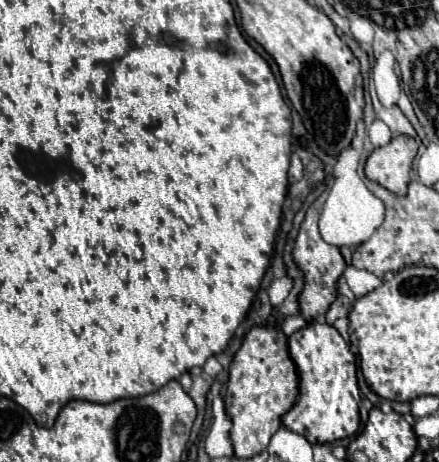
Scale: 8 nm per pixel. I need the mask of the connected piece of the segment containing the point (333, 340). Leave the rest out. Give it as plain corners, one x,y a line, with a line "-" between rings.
310,322
308,328
288,338
288,348
300,374
300,396
282,416
284,428
302,434
310,444
330,444
356,434
360,426
360,390
356,380
356,358
346,340
330,324

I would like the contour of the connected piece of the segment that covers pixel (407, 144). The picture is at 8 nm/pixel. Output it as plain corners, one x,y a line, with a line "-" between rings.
396,136
386,146
376,148
366,160
366,178
382,184
390,192
404,196
412,160
418,152
418,144
410,136

